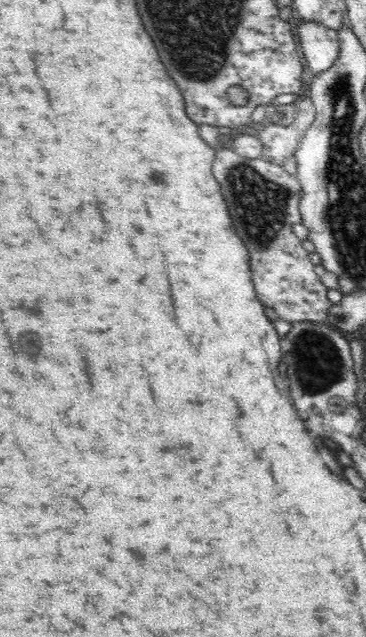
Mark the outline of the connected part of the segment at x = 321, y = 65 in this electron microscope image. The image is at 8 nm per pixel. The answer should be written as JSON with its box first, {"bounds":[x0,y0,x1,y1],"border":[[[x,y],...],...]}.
{"bounds":[295,21,340,74],"border":[[[314,21],[296,22],[295,31],[302,45],[306,66],[320,74],[340,57],[340,39],[335,29]]]}

